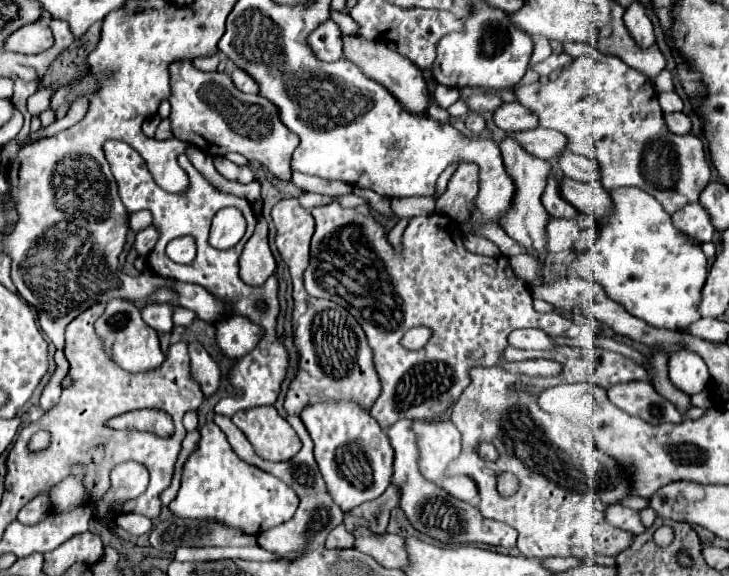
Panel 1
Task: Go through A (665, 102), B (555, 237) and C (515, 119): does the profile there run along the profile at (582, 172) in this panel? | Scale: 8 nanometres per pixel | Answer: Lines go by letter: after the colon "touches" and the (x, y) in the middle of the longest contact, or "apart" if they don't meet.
A: apart
B: apart
C: apart

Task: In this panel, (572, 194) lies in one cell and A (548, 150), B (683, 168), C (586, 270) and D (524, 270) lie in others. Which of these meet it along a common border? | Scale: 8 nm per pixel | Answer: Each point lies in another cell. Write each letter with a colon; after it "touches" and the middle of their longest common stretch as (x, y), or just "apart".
A: apart
B: touches (603, 187)
C: touches (611, 208)
D: apart

